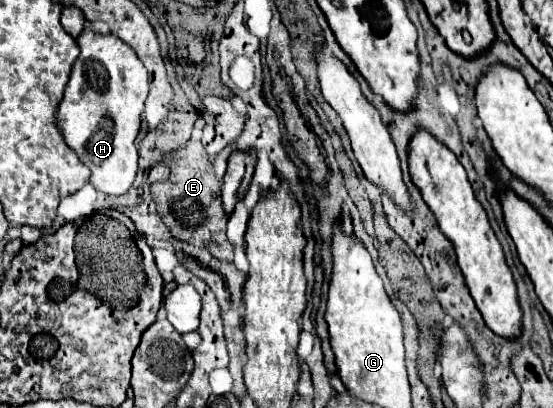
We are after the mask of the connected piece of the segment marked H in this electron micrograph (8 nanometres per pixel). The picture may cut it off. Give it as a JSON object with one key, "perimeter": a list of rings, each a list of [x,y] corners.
{"perimeter":[[[84,29],[76,43],[80,55],[56,109],[56,125],[66,145],[90,169],[90,185],[108,195],[124,195],[138,169],[136,137],[148,97],[148,73],[138,55],[112,33],[100,35]]]}

